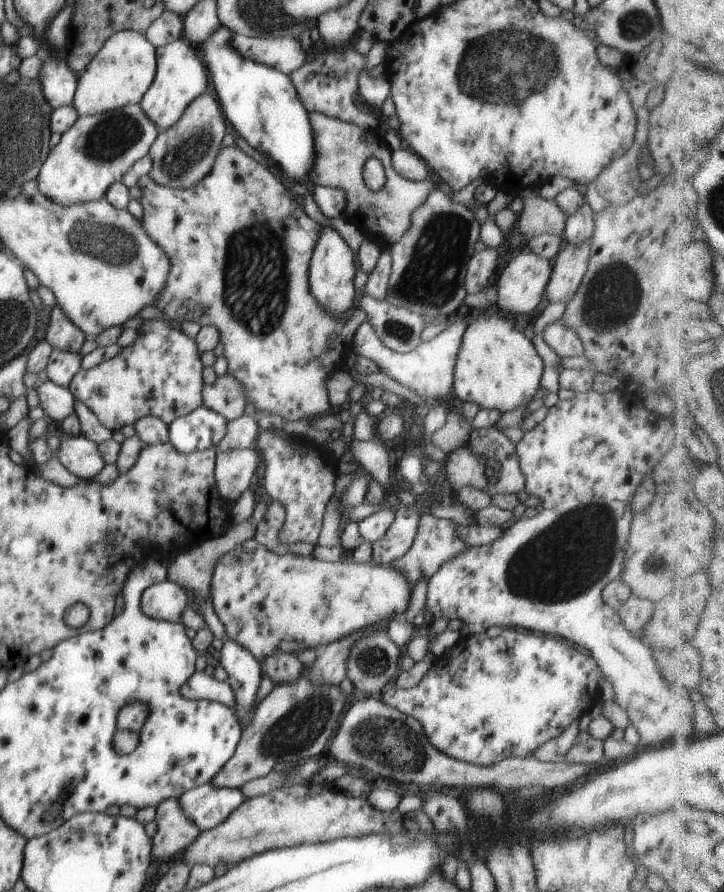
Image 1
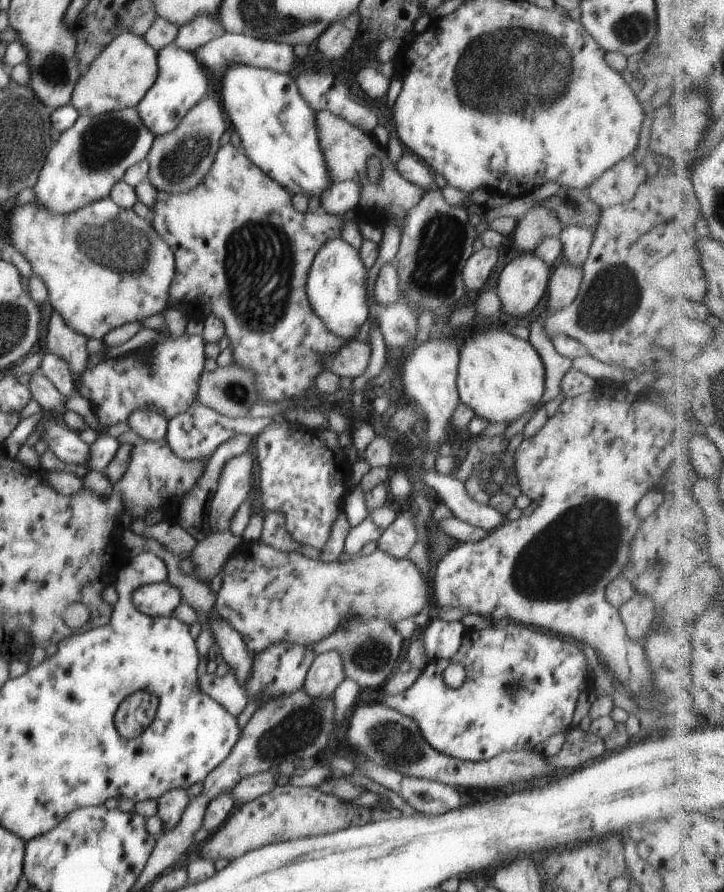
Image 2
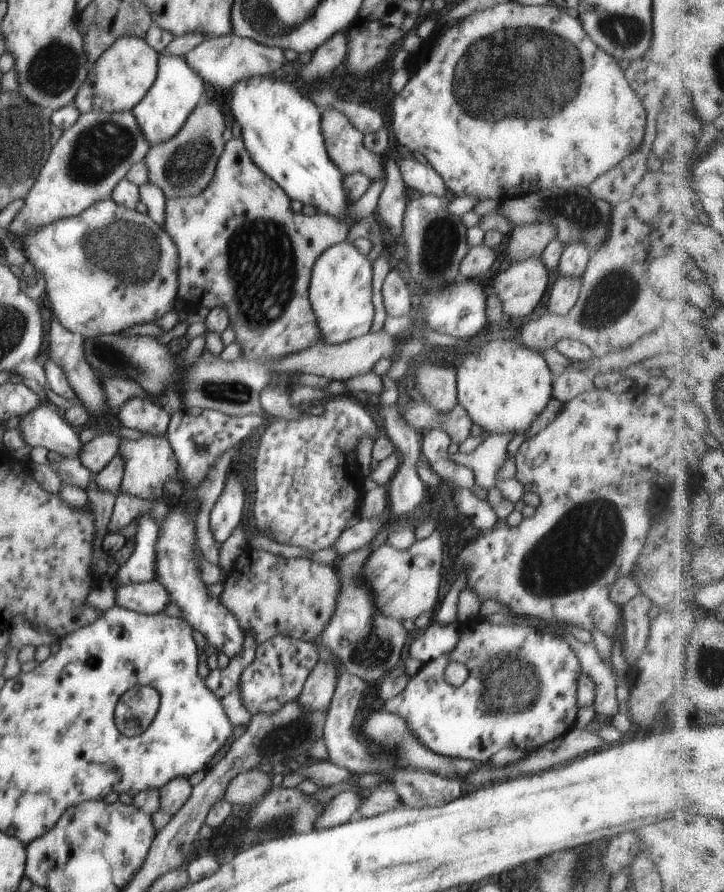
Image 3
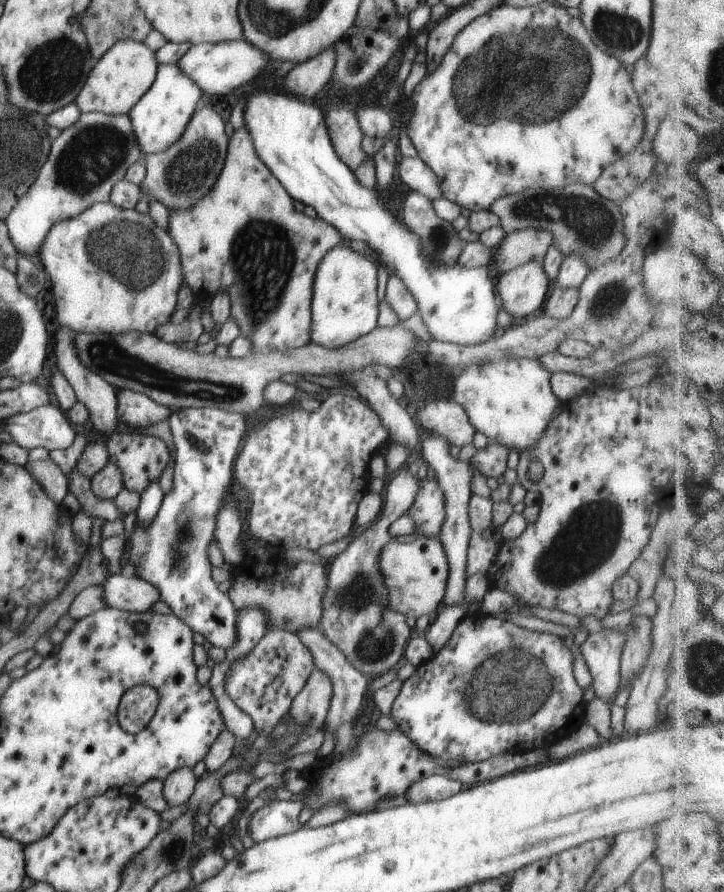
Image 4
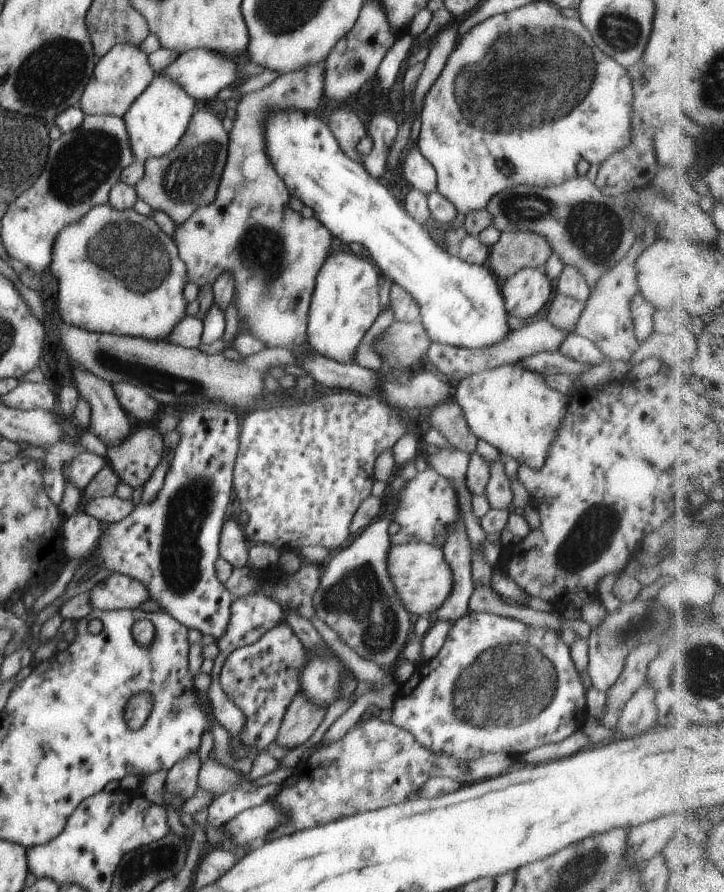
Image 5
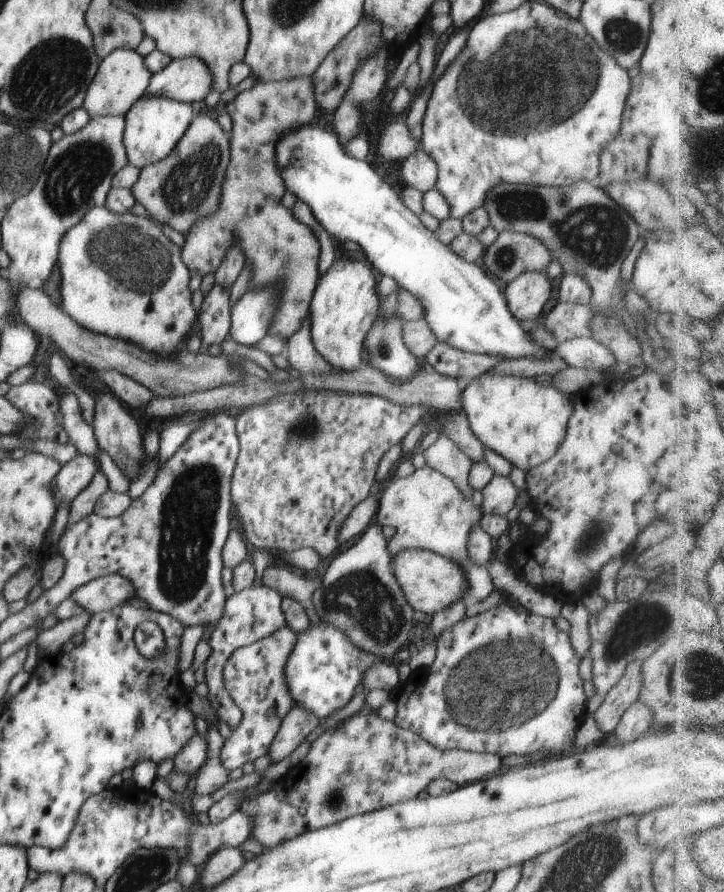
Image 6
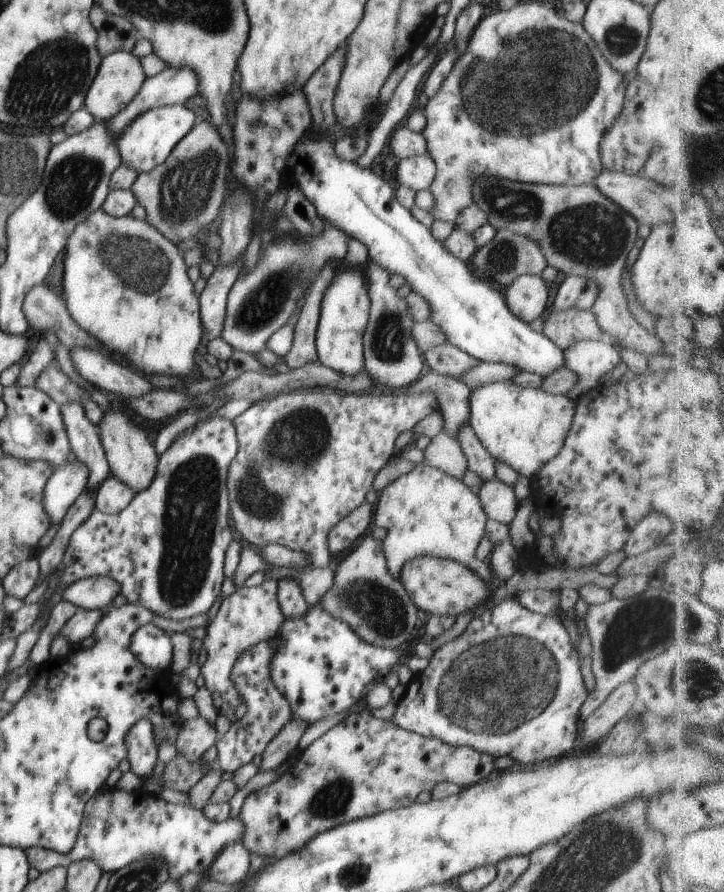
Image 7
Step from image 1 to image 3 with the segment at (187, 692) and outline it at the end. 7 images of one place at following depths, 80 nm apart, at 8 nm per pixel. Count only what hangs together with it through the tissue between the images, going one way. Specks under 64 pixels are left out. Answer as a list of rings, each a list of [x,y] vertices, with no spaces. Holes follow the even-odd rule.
[[[246,631],[244,634],[243,651],[230,659],[225,669],[211,670],[204,681],[212,694],[222,703],[234,727],[246,726],[251,719],[251,714],[241,697],[239,682],[244,669],[254,660],[257,646],[251,633]]]

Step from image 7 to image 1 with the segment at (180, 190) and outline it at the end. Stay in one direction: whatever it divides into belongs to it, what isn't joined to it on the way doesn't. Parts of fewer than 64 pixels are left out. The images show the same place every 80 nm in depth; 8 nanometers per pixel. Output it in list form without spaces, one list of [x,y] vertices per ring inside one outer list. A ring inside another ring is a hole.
[[[202,94],[184,110],[182,118],[171,128],[160,131],[148,156],[152,169],[148,174],[158,186],[184,189],[201,182],[212,170],[212,166],[222,149],[222,138],[226,134],[226,122],[216,97]]]

